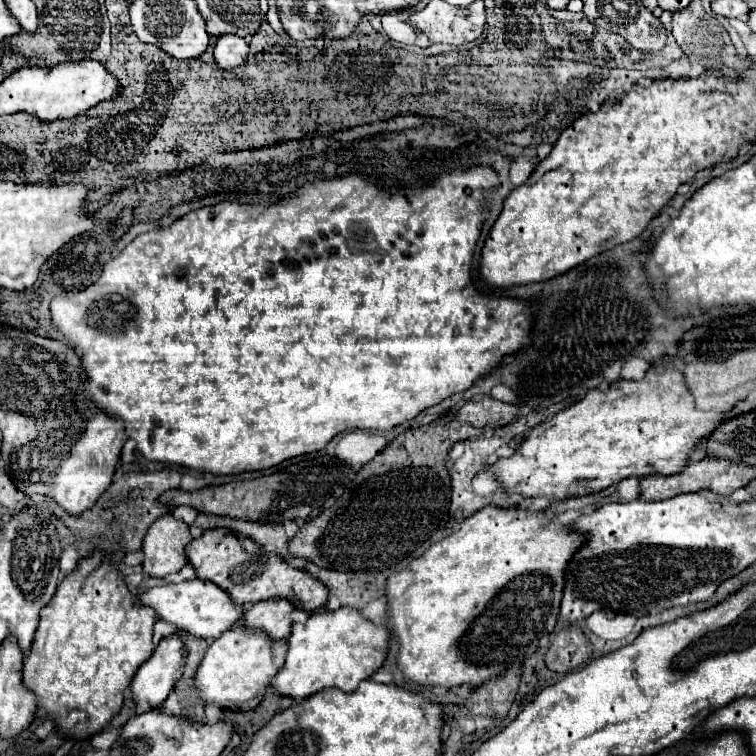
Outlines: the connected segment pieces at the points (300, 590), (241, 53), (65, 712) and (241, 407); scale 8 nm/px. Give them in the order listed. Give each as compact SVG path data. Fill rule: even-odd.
M224 528L206 530L200 538L192 540L186 548L186 556L190 564L196 568L198 578L218 584L222 590L226 590L232 596L232 600L240 604L252 604L280 596L292 600L296 608L316 612L326 604L330 594L320 580L312 578L306 570L290 568L282 556L266 554L266 552L252 552L252 554L246 552L238 536Z
M234 34L218 36L218 42L214 46L214 58L220 68L224 70L236 68L242 62L246 62L246 56L248 56L248 44L244 38Z
M94 550L90 556L78 560L74 572L64 576L52 600L40 610L40 624L24 660L24 686L36 694L40 710L54 716L60 732L88 738L120 712L136 670L154 650L154 624L156 612L136 600L136 594L128 590L124 576L116 572L110 556L104 550Z
M472 166L472 168L456 168L450 172L442 172L438 174L436 182L428 184L428 186L420 186L414 184L410 186L410 190L414 190L414 196L408 194L400 194L400 192L392 192L390 188L382 188L378 184L374 184L372 180L360 176L360 174L346 174L346 176L338 176L338 178L330 178L330 180L316 180L314 184L306 184L302 188L298 188L292 196L284 198L284 202L250 202L250 204L242 204L238 200L228 200L228 202L220 202L214 206L204 206L200 210L194 210L182 218L178 218L172 226L168 228L156 228L150 232L140 234L136 240L132 240L120 256L112 258L110 262L106 262L102 276L96 284L88 286L86 290L80 292L68 292L62 296L56 296L50 304L50 312L52 312L52 322L54 326L64 334L64 338L82 352L82 368L88 374L88 394L92 396L94 402L98 402L98 406L108 414L108 416L118 416L122 418L128 426L126 432L130 438L136 440L136 448L138 452L146 458L146 460L156 460L156 462L168 462L168 464L176 464L176 466L186 466L186 468L198 468L198 470L208 470L212 474L240 474L246 470L264 470L264 468L272 468L288 458L300 456L300 454L310 454L316 450L322 450L336 434L344 432L344 430L392 430L412 418L416 418L422 410L442 402L444 398L464 392L468 388L472 388L480 378L486 378L494 368L498 368L500 360L508 354L518 352L522 346L526 348L528 342L528 334L532 328L532 318L536 308L528 306L526 302L522 302L520 298L510 298L510 296L496 296L494 292L484 290L484 294L480 290L476 290L474 282L472 282L472 258L474 258L474 248L476 242L480 238L480 230L484 220L488 218L488 204L484 200L484 190L494 190L500 184L498 174L492 166Z

